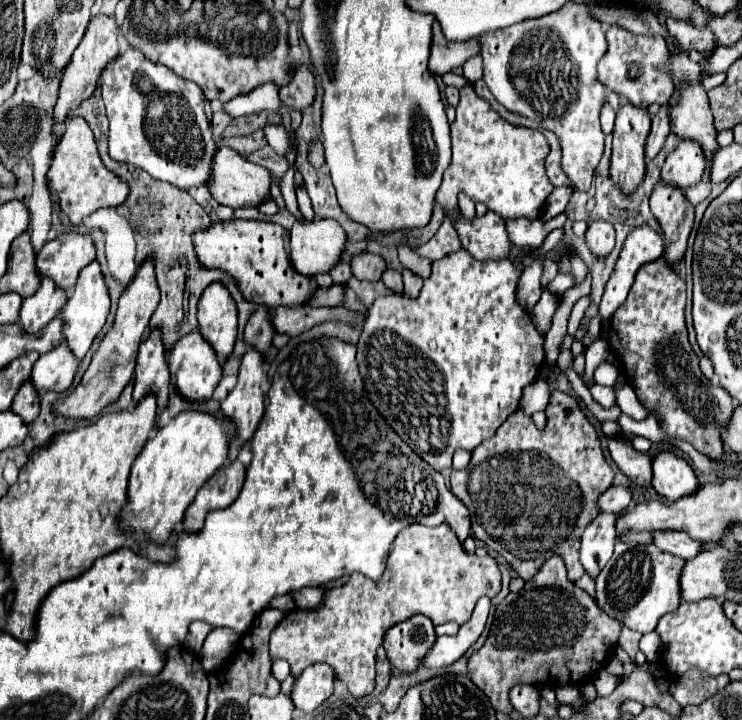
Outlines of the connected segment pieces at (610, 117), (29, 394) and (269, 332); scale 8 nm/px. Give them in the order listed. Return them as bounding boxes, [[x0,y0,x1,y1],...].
[[601,104,615,134],[11,380,39,424],[245,306,277,354]]

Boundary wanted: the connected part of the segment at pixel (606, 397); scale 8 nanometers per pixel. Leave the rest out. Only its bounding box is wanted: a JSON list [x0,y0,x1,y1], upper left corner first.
[589,384,615,408]

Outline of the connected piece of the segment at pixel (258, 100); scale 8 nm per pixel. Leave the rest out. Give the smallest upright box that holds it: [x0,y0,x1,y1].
[223,82,283,118]

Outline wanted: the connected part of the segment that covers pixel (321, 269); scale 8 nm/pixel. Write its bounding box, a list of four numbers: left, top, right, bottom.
[291,218,347,276]

